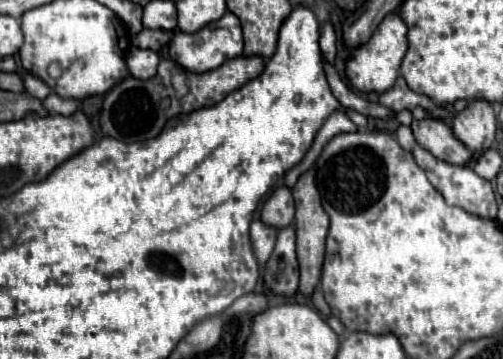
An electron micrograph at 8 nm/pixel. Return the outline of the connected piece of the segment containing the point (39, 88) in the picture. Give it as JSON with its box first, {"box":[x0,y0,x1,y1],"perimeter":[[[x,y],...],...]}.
{"box":[22,71,50,99],"perimeter":[[[22,71],[22,75],[24,75],[26,91],[30,91],[34,97],[38,97],[38,99],[46,99],[46,97],[50,95],[50,87],[48,87],[42,79],[38,79],[38,77],[34,77],[34,75],[26,73],[26,71]]]}

